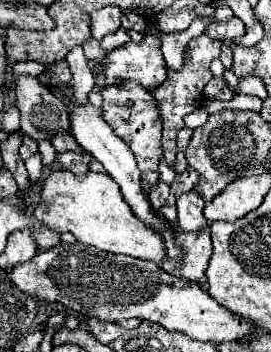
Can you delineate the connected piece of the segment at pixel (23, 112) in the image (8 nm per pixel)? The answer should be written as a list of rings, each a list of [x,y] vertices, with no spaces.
[[[16,78],[16,106],[20,108],[22,134],[34,140],[50,140],[56,134],[70,130],[66,104],[52,92],[52,88],[40,84],[38,78]]]

